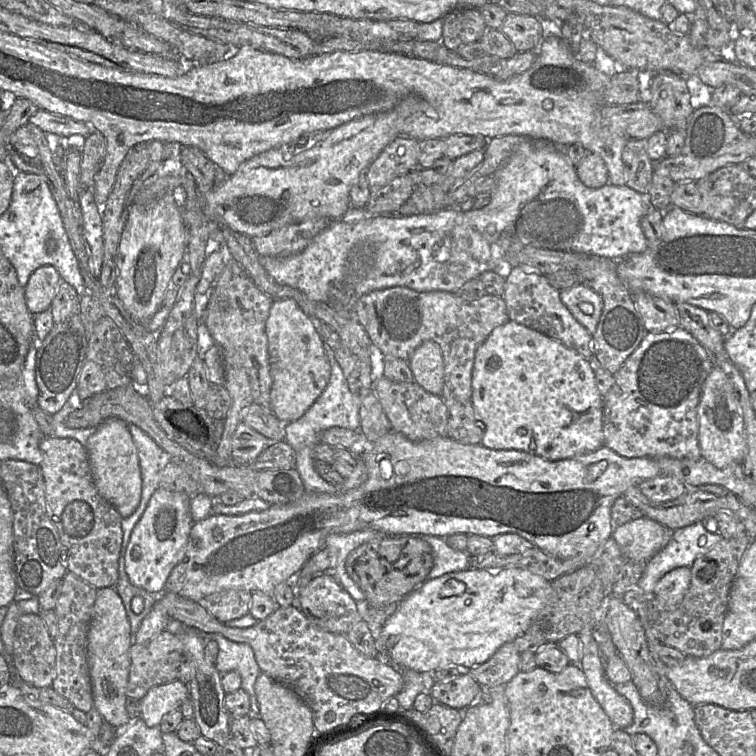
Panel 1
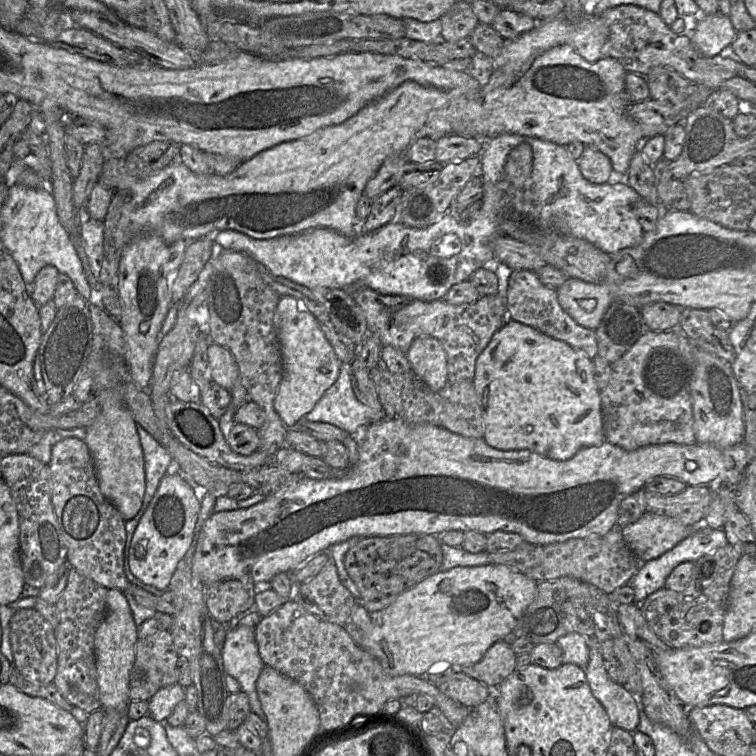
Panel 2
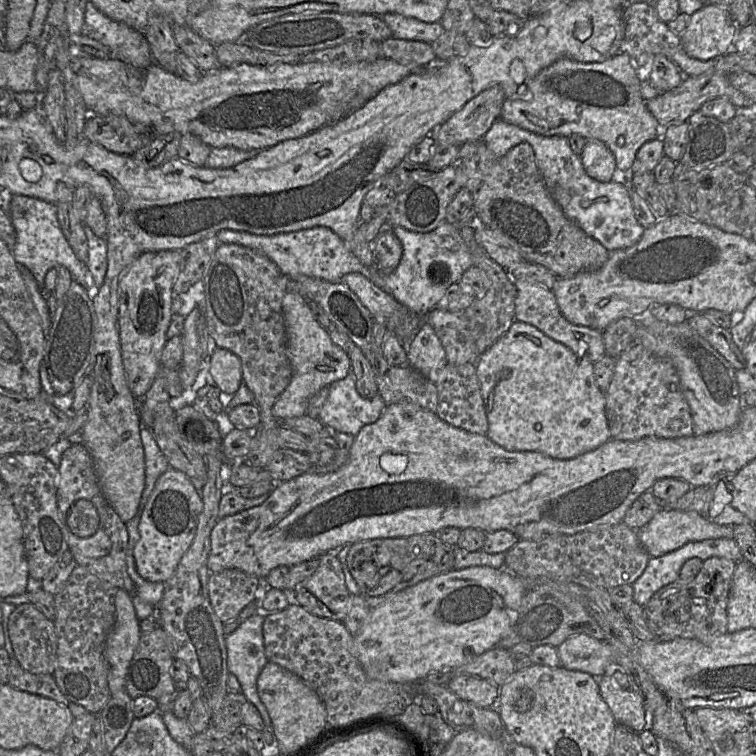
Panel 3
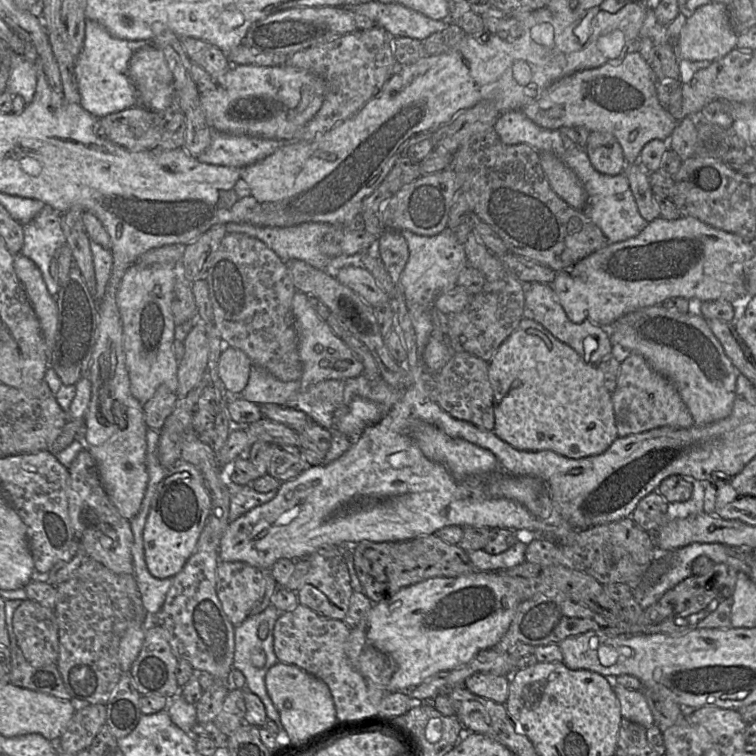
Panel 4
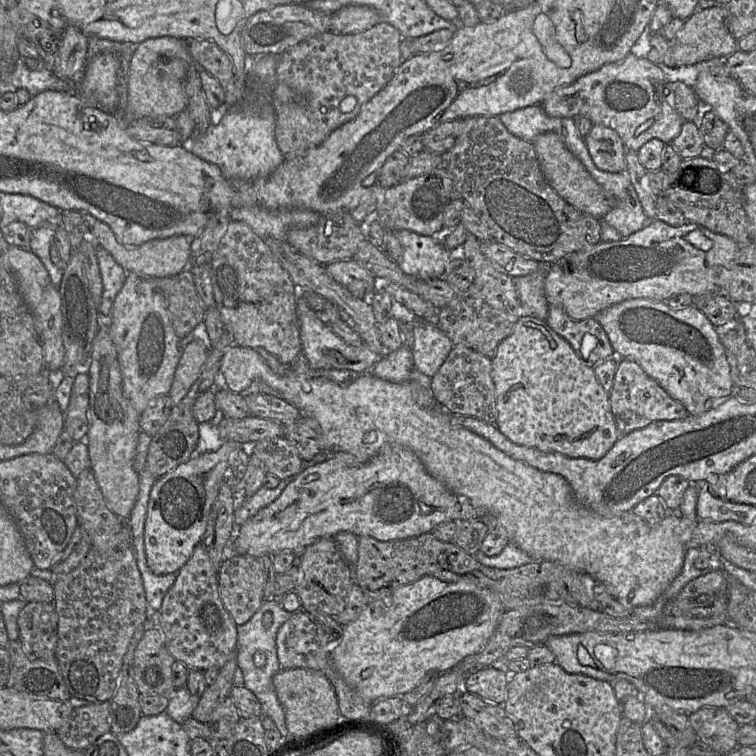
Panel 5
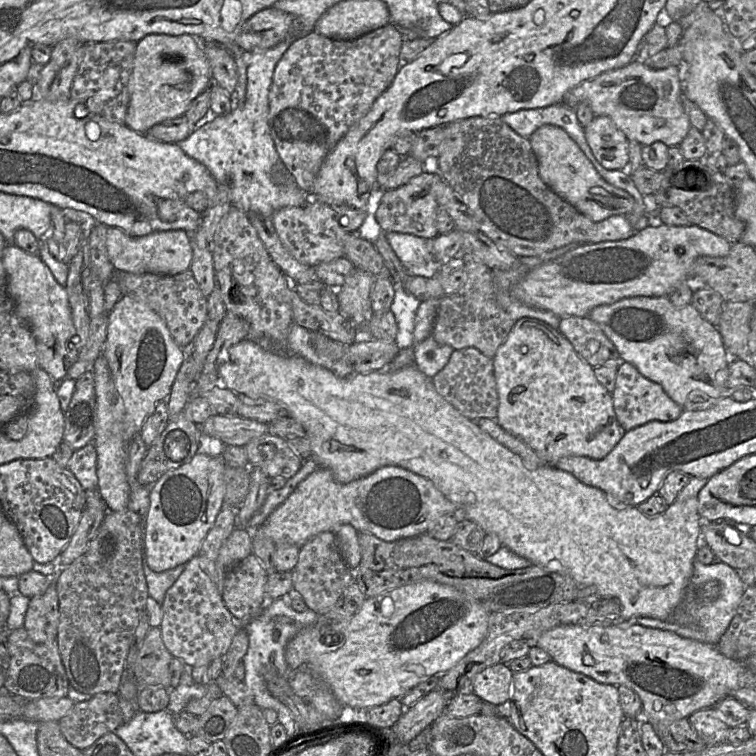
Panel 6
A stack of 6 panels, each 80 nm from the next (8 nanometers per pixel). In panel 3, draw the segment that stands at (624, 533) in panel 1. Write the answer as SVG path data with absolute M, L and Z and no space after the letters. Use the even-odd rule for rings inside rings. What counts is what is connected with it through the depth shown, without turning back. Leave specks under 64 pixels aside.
M662 508L645 526L636 531L639 541L650 557L662 556L688 542L733 537L732 525L718 525L695 511L680 511L668 508Z

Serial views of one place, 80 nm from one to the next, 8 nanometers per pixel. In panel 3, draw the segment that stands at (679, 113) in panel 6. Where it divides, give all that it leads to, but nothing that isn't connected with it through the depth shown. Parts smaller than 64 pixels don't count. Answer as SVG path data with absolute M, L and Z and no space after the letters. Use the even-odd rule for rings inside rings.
M627 53L596 63L560 58L529 82L532 99L506 99L500 118L543 136L568 138L579 134L586 139L600 140L614 154L616 168L629 172L639 148L647 141L662 138L662 128L641 96L640 84L644 78Z

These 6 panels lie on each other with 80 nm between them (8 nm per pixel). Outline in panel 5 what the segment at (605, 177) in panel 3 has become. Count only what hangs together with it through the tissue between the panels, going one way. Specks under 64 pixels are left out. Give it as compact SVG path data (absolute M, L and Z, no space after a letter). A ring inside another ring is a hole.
M593 124L584 140L598 169L611 173L625 171L627 149L615 130Z

